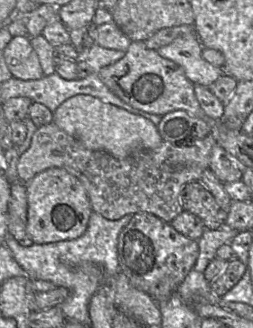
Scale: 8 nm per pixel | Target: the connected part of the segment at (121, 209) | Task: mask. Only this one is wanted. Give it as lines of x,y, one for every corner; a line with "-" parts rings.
53,122
37,128
29,148
19,156
17,173
27,184
38,173
49,168
60,168
81,181
91,208
108,220
118,220
128,214
150,213
171,223
182,211
180,193
184,186
199,181
210,166
210,156
217,141
212,134
190,146
176,146
169,142
155,149
138,151
117,159
102,151
93,151
61,130

